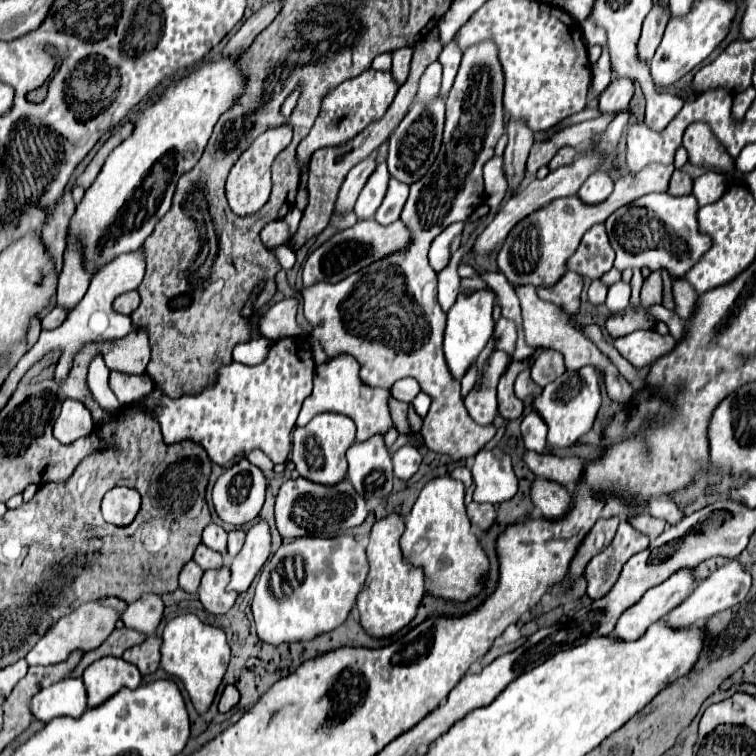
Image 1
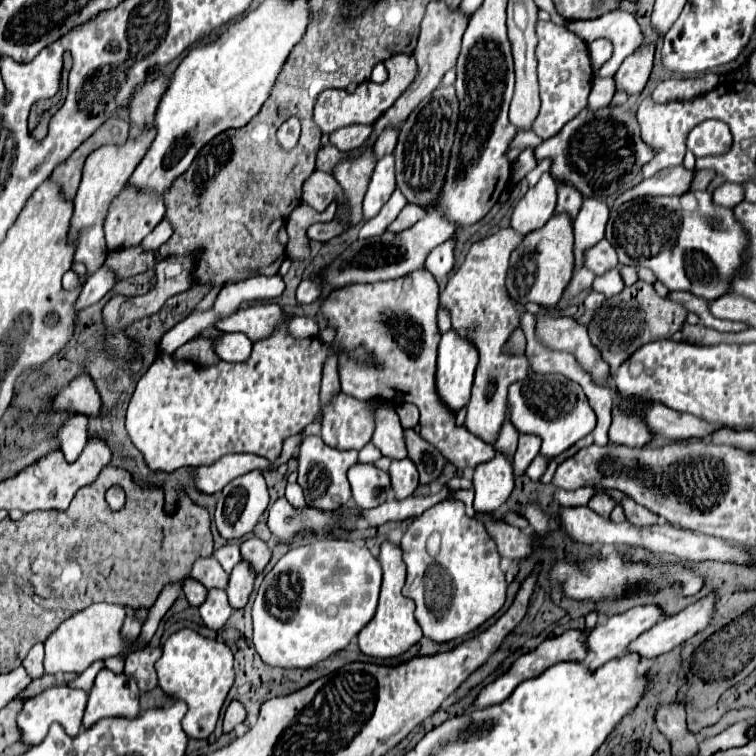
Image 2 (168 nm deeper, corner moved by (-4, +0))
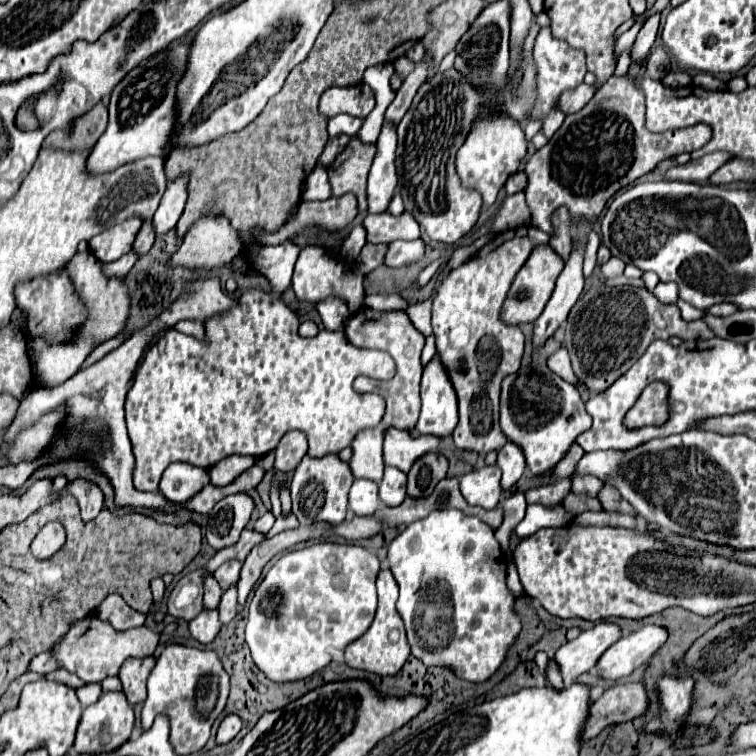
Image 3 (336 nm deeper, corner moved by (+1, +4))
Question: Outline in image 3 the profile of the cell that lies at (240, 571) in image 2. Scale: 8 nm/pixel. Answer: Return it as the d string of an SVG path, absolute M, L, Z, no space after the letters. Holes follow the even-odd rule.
M236 586L228 588L228 590L222 594L222 600L220 600L218 612L220 612L220 622L222 622L222 624L228 624L228 622L232 622L232 618L238 614L238 602L236 602Z

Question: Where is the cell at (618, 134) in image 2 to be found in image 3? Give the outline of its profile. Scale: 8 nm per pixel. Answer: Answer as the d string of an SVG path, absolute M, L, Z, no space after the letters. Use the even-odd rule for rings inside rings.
M612 76L596 94L594 98L576 114L566 116L562 128L548 140L544 148L540 148L528 162L526 162L526 174L528 174L528 188L526 188L526 202L532 210L532 224L546 234L554 234L550 216L560 206L568 208L572 216L572 224L578 224L580 220L588 220L594 224L604 210L606 202L624 186L632 184L640 176L652 172L660 160L676 158L682 152L692 152L702 148L710 140L710 128L704 124L696 124L682 130L668 130L662 134L654 134L646 130L644 124L644 98L642 88L630 80L628 76Z

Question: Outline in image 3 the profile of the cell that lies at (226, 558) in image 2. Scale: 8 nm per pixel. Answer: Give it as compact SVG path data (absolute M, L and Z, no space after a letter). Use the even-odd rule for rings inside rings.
M230 560L230 562L224 562L224 564L214 572L214 578L218 580L218 584L220 584L222 590L228 590L230 586L238 584L240 568L242 568L242 562L238 562L238 560Z

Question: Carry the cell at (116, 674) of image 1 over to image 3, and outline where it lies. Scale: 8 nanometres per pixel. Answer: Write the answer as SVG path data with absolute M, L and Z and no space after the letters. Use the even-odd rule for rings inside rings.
M104 692L96 704L84 708L76 732L74 754L108 754L110 750L122 746L122 742L128 742L132 728L134 728L134 712L132 706L126 702L124 692Z

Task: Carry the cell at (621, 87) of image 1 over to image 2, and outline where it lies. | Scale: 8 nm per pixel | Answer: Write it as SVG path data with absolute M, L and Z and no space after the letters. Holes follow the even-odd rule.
M649 44L637 48L631 56L627 56L615 74L615 90L623 90L629 96L641 94L653 68L653 54L655 44Z

